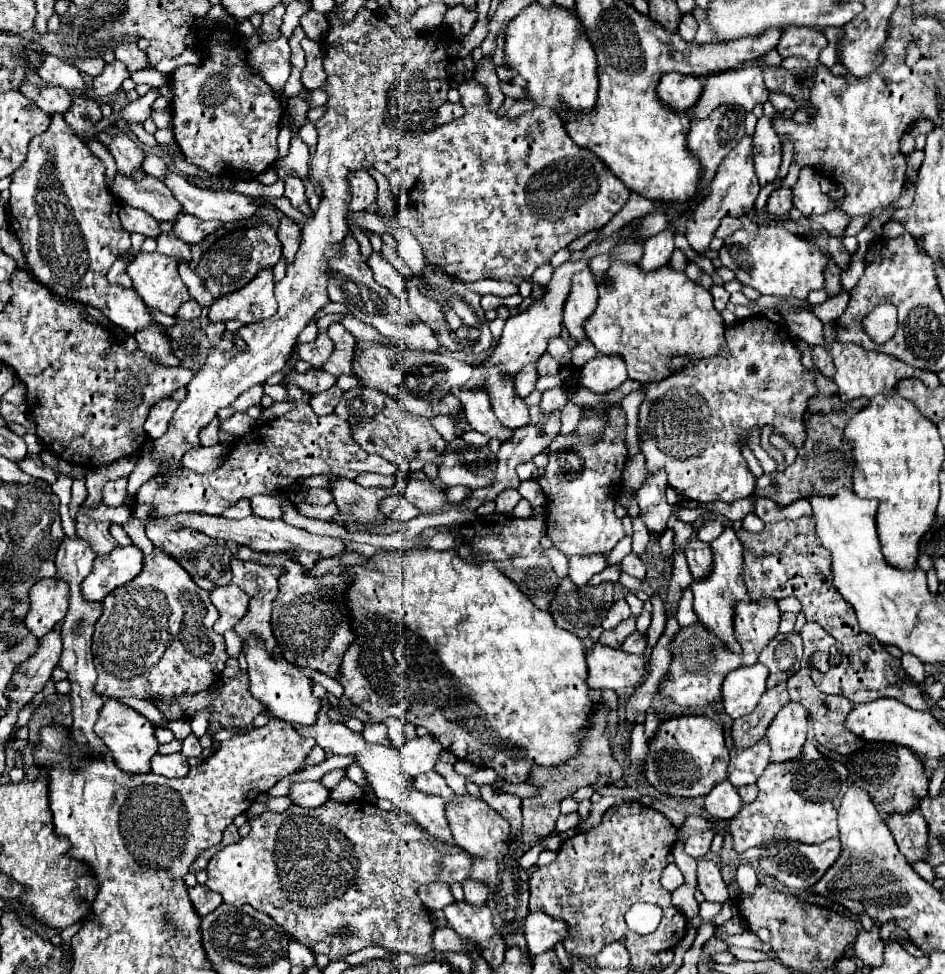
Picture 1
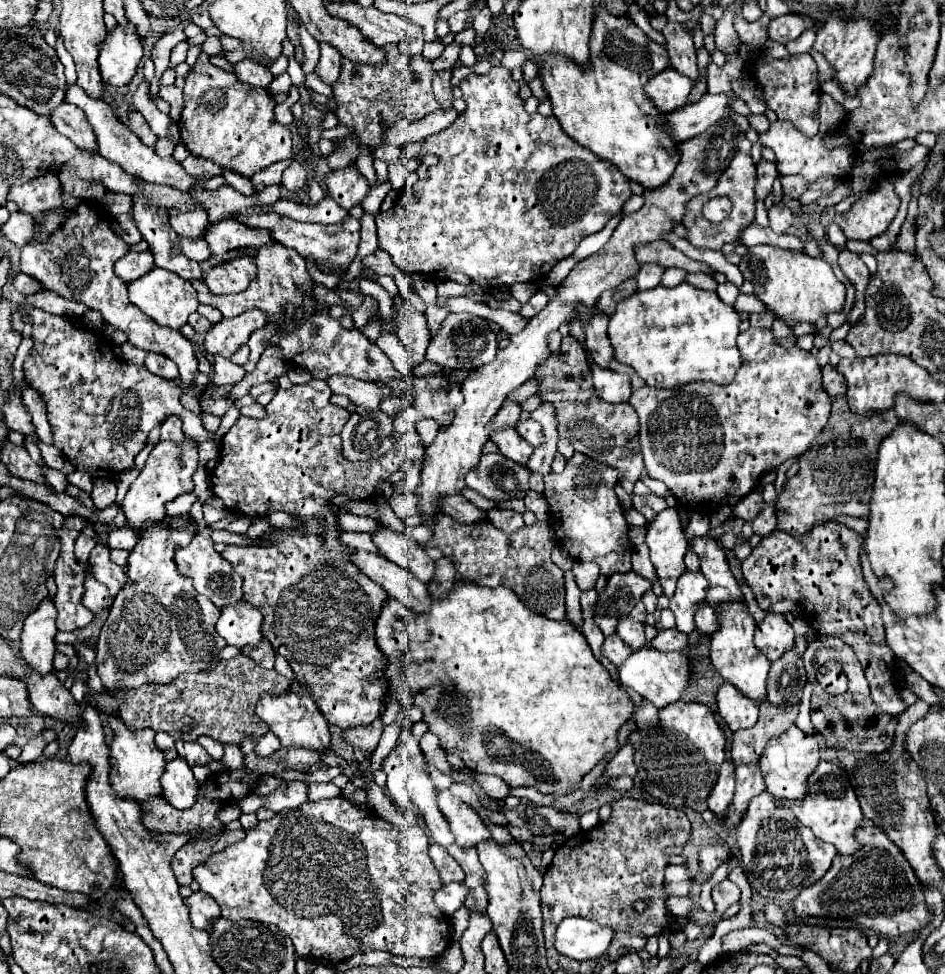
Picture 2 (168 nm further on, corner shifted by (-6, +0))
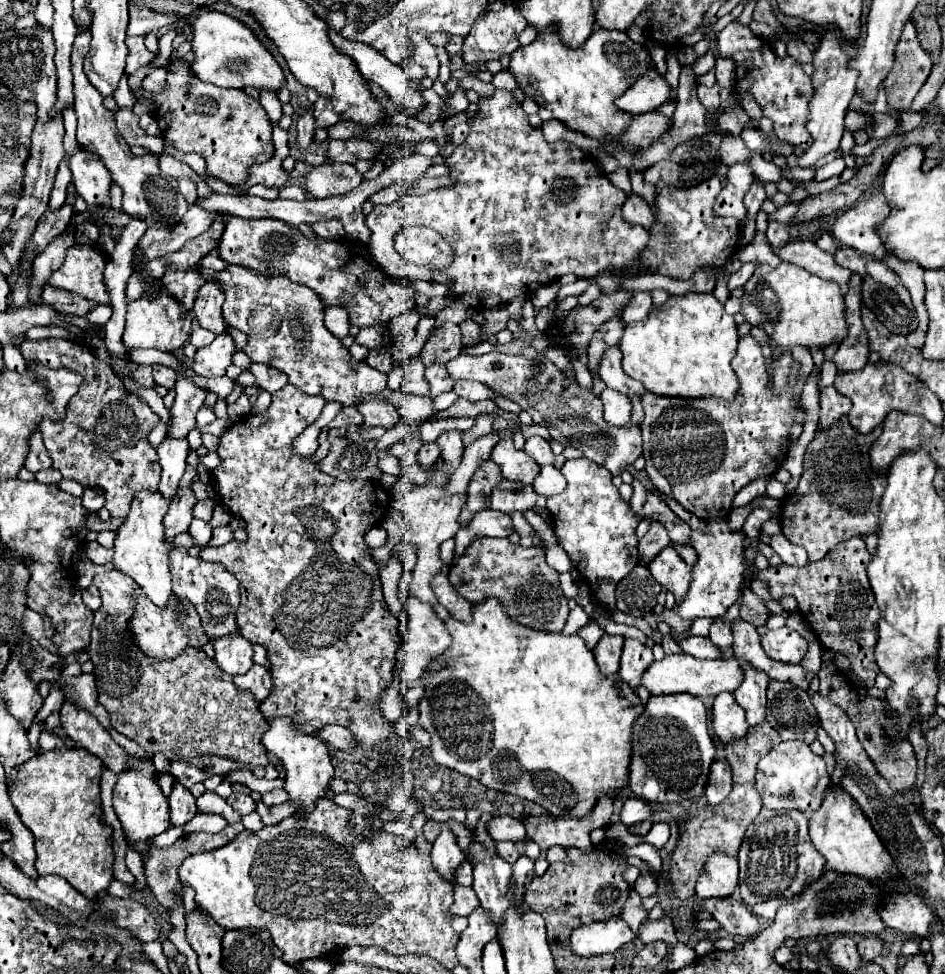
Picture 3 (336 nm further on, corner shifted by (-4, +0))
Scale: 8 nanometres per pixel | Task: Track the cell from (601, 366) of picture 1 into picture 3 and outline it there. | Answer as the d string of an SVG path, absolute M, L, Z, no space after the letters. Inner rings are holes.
M605 388L601 394L605 406L605 422L611 426L627 426L631 420L631 400L611 388Z

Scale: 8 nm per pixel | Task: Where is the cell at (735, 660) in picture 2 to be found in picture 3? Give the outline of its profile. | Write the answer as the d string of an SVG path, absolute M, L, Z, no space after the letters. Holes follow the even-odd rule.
M741 660L741 666L745 670L745 680L743 684L735 690L735 700L737 704L745 710L745 718L749 726L757 726L759 722L765 720L765 708L767 708L767 684L769 676L751 668L747 662Z

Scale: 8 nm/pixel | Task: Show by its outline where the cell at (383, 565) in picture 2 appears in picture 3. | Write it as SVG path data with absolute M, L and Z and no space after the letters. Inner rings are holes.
M407 598L405 600L405 610L407 610L408 614L407 631L403 637L405 646L397 651L397 654L399 654L399 670L397 670L397 674L399 674L400 678L403 671L403 682L409 684L409 682L421 678L423 676L423 668L431 660L439 658L447 650L447 646L451 646L451 636L447 634L445 624L437 618L437 614L433 612L433 608L429 604L419 602L417 598Z

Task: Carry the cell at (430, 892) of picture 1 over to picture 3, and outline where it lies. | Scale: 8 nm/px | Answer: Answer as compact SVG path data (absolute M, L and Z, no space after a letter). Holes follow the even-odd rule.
M457 884L453 888L453 894L455 894L455 902L451 906L451 912L457 916L469 916L471 910L475 910L475 906L479 906L479 898L473 888Z

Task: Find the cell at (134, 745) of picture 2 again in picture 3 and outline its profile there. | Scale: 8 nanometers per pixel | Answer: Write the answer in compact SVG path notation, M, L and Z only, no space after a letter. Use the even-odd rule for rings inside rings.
M135 758L135 768L119 774L119 782L113 790L113 808L121 822L127 846L145 858L151 848L151 838L169 828L169 802L161 794L153 762Z

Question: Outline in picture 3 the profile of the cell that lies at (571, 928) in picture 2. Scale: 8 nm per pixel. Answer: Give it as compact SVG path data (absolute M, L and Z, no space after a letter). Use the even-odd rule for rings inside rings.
M615 916L605 922L591 922L575 928L571 934L571 948L575 954L589 958L615 952L633 938L633 930L621 920L621 916Z

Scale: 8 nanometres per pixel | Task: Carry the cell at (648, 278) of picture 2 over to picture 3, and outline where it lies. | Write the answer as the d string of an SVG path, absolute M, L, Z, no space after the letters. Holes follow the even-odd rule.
M635 292L627 308L623 310L623 326L627 326L627 322L647 320L649 310L651 310L651 292Z

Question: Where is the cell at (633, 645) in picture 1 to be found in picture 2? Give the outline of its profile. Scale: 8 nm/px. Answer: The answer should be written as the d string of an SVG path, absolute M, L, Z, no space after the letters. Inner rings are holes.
M659 630L653 640L647 642L647 648L659 650L659 652L671 652L671 650L683 650L687 646L687 634L679 630Z

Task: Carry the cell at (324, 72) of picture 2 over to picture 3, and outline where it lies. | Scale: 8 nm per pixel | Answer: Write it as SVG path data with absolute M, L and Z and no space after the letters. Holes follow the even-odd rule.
M319 96L319 100L313 106L313 116L315 116L315 126L317 128L329 128L335 122L339 122L339 118L341 118L339 114L333 112L331 102L327 98L321 98L321 96Z

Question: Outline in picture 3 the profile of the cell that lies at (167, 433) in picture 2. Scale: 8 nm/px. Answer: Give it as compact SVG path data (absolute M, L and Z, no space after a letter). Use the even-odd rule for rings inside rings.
M165 438L163 444L157 448L157 454L159 454L159 464L163 468L159 480L159 494L163 494L163 498L171 498L175 496L177 484L185 472L189 444L187 440Z

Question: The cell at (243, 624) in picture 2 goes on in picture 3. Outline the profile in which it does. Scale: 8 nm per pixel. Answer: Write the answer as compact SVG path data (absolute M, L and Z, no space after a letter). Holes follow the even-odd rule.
M233 632L225 638L215 638L215 662L217 666L231 674L239 676L245 674L253 666L253 648L251 642L245 640L239 632Z

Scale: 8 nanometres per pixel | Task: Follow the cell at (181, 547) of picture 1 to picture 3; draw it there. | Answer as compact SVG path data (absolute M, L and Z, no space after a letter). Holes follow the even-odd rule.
M173 548L169 552L171 560L171 576L173 576L173 592L179 598L185 598L189 604L195 606L197 614L203 620L205 634L215 640L227 636L237 630L235 612L239 608L239 582L233 574L229 574L223 566L203 562L201 558L189 556L185 548Z

